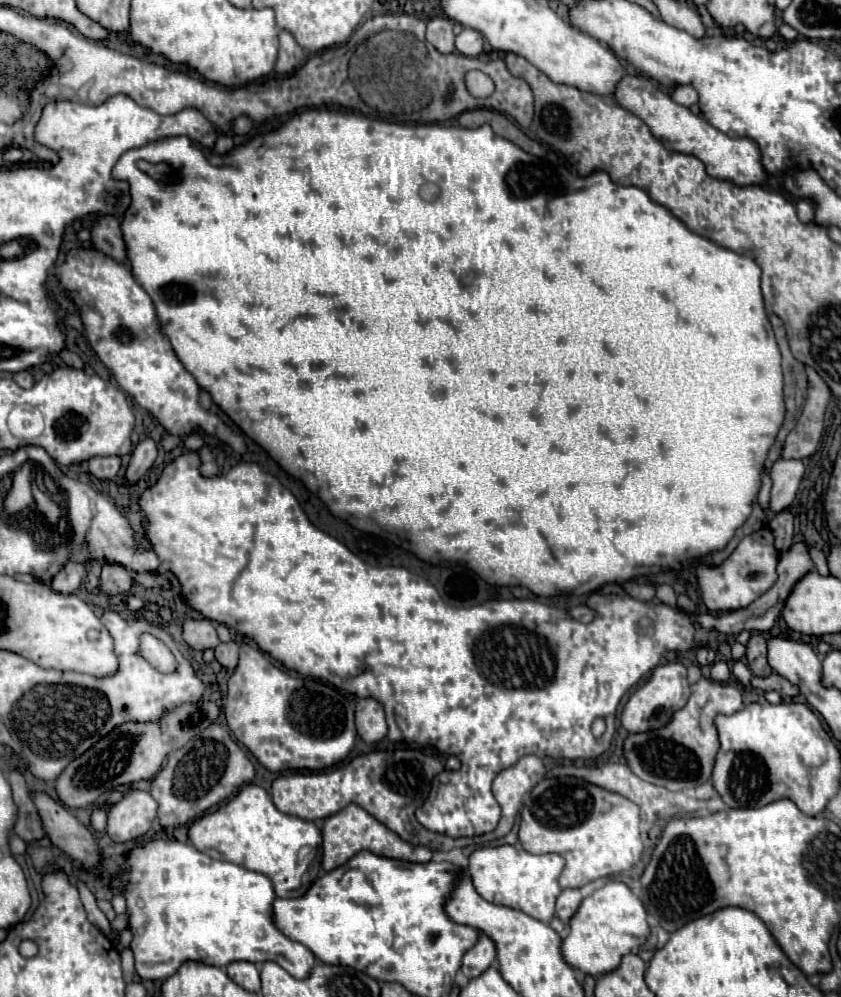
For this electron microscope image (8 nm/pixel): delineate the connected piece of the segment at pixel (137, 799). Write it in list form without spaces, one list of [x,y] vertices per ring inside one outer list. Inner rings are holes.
[[[130,791],[108,813],[106,833],[112,841],[124,843],[142,837],[156,819],[156,801],[148,791]]]

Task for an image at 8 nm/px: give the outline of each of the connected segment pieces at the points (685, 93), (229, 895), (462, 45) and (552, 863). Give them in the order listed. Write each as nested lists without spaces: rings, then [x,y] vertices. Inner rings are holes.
[[[682,85],[682,87],[676,87],[676,89],[672,91],[672,99],[674,99],[676,103],[684,105],[684,107],[690,107],[690,105],[694,105],[694,103],[698,101],[698,93],[696,93],[696,89],[690,87],[690,85]]]
[[[158,839],[130,849],[126,855],[126,867],[120,877],[110,883],[110,889],[118,889],[126,897],[128,927],[132,931],[130,949],[136,959],[136,973],[144,981],[170,977],[186,959],[202,961],[214,967],[226,967],[234,961],[276,961],[296,979],[304,979],[316,963],[308,947],[288,939],[272,923],[272,901],[276,895],[266,875],[244,869],[230,861],[212,859],[190,843]]]
[[[462,29],[462,33],[456,37],[456,51],[464,53],[466,57],[478,57],[482,53],[484,37],[474,29]]]
[[[520,839],[517,846],[500,845],[482,848],[476,849],[470,855],[470,863],[468,863],[468,875],[480,897],[496,905],[508,905],[512,909],[520,909],[530,917],[548,923],[554,915],[556,897],[562,891],[558,885],[558,877],[564,867],[564,859],[554,853],[548,855],[526,853],[526,849],[520,845]]]

